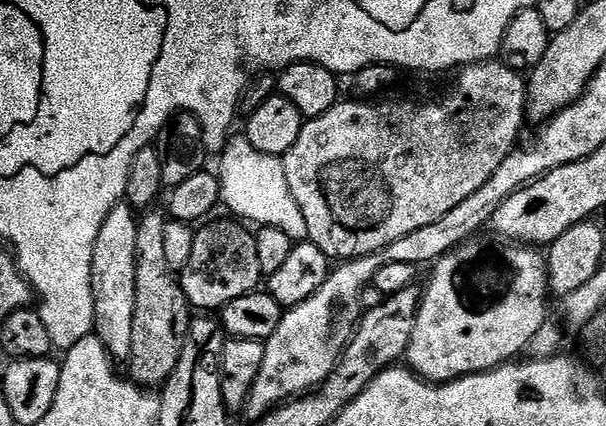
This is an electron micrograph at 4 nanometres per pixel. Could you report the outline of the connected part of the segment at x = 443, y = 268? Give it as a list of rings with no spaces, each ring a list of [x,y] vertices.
[[[476,234],[464,244],[458,244],[452,252],[447,252],[435,261],[430,272],[431,281],[428,282],[427,289],[424,287],[421,292],[419,313],[415,319],[413,338],[407,347],[405,360],[410,371],[432,384],[448,384],[451,380],[459,380],[463,376],[475,376],[479,372],[490,372],[492,368],[500,368],[503,364],[514,361],[518,357],[515,356],[518,352],[525,352],[528,349],[533,334],[537,334],[537,330],[541,330],[541,326],[547,321],[549,315],[549,304],[547,308],[547,296],[549,297],[547,257],[538,247],[512,242],[506,238],[496,238],[491,234]]]

